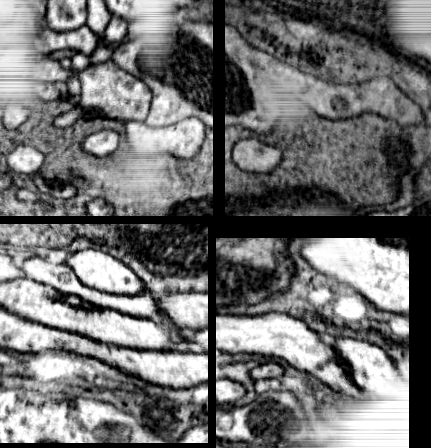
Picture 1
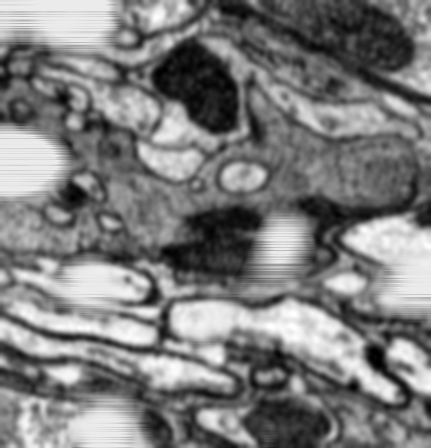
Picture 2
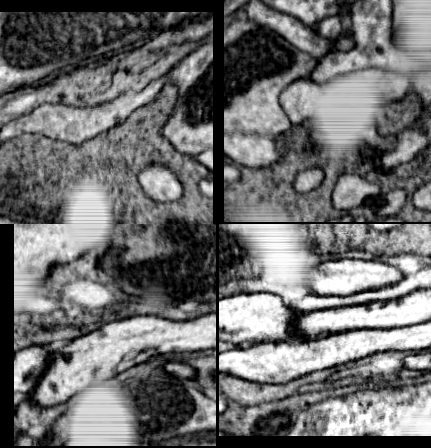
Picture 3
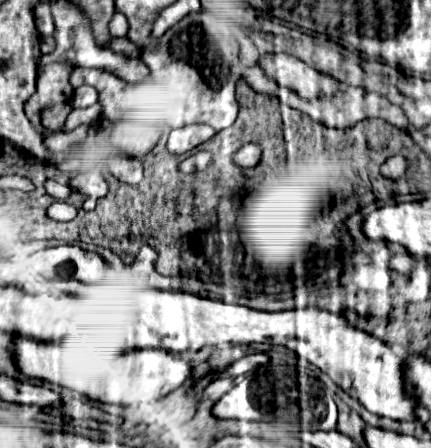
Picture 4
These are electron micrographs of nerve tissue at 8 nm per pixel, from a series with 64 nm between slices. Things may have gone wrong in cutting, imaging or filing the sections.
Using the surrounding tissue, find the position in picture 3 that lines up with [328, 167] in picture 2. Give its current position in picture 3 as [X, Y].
[88, 168]

